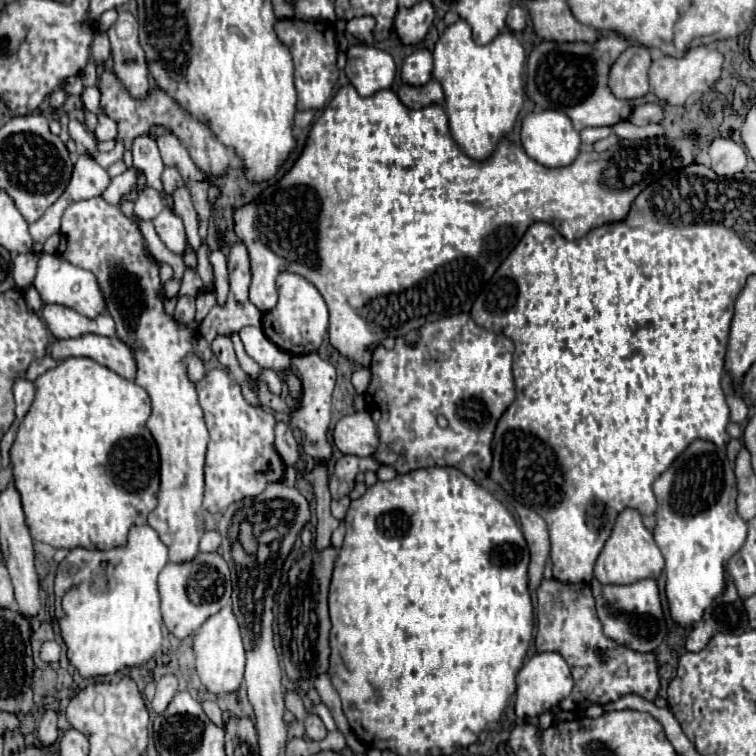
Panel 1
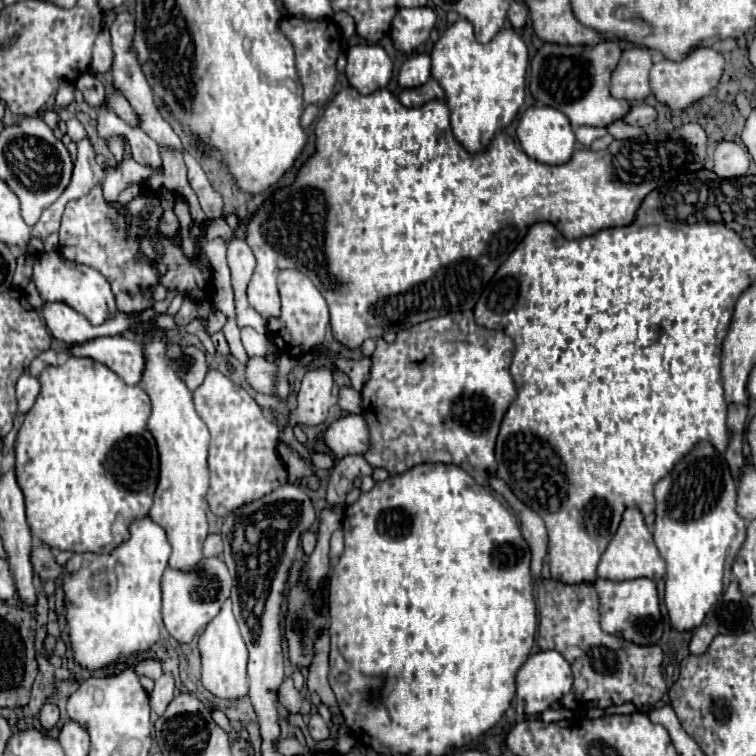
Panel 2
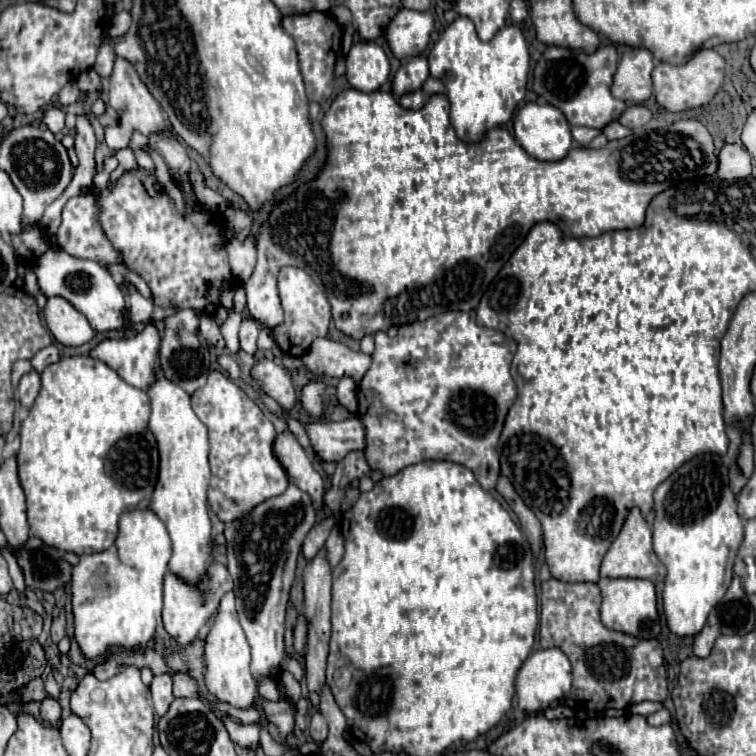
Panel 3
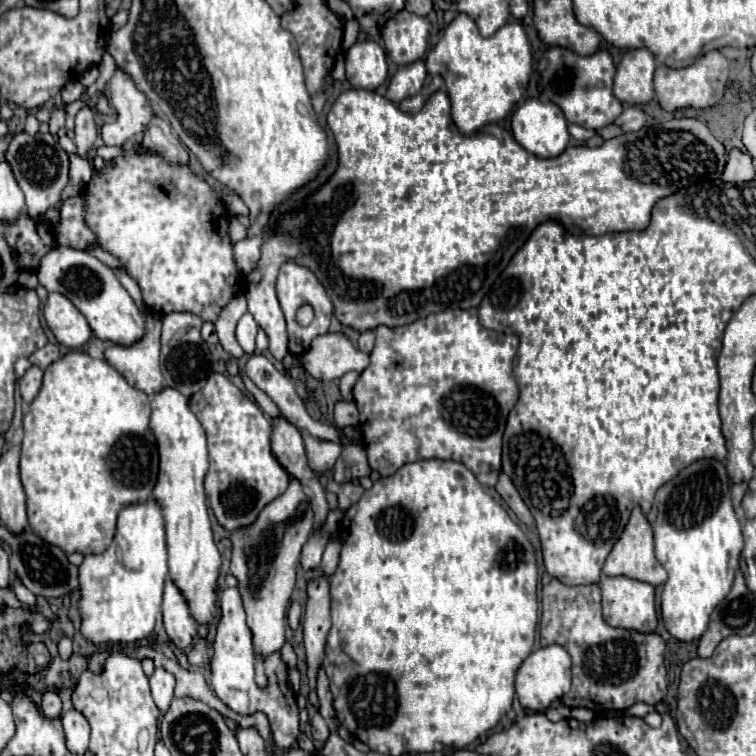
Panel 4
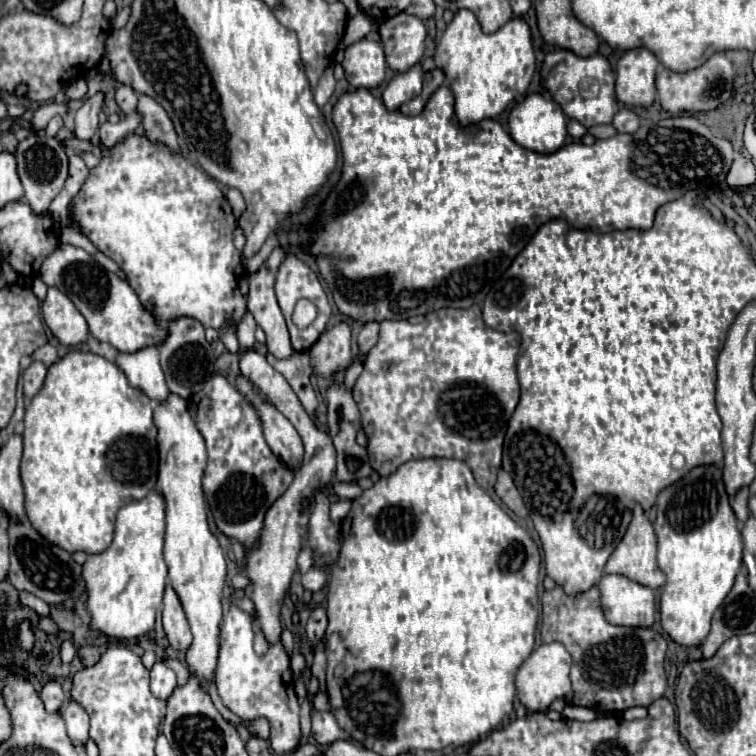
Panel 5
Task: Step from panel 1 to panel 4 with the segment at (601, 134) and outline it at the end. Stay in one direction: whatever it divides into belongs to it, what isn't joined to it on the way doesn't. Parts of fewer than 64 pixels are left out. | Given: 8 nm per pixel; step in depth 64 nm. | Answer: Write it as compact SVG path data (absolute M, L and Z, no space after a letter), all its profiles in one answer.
M568 124L568 132L570 132L570 136L572 136L574 140L578 140L578 142L586 142L588 138L592 138L592 136L596 134L594 130L586 130L586 128L578 126L578 124Z

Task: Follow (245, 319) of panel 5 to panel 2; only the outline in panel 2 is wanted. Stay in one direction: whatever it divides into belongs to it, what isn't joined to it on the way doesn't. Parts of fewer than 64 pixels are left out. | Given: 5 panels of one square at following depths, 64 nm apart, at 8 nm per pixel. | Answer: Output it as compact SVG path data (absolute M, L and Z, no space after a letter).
M242 328L242 344L248 356L280 356L278 348L264 334L254 332L254 328Z

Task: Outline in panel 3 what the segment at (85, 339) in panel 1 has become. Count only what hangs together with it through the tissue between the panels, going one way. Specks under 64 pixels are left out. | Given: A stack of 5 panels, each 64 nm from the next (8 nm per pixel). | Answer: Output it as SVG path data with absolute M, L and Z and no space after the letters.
M148 324L144 328L144 332L132 336L132 338L104 338L100 340L92 350L90 356L102 360L104 364L108 364L114 372L118 372L118 376L128 382L130 386L142 388L146 390L152 382L154 382L154 372L156 372L156 354L160 348L160 338L158 338L158 330L154 324Z

